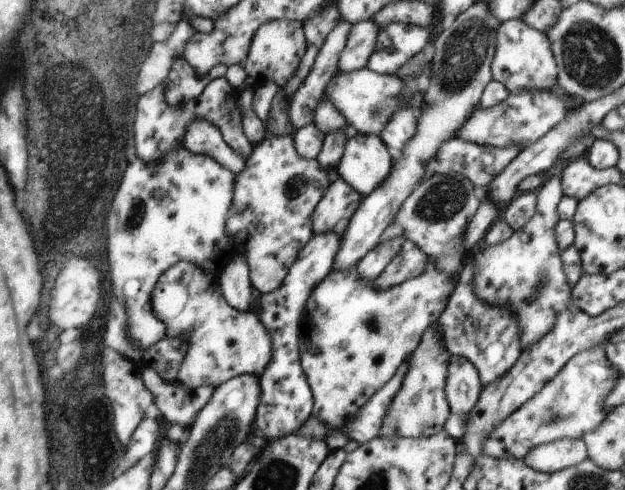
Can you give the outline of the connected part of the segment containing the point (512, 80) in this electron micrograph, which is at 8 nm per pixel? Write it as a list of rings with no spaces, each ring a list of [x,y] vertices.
[[[520,19],[504,21],[502,27],[498,27],[496,37],[496,55],[490,65],[492,81],[500,83],[508,95],[512,93],[534,93],[542,89],[552,89],[556,85],[556,63],[550,49],[550,41],[542,31],[536,31],[528,25],[524,25]]]

